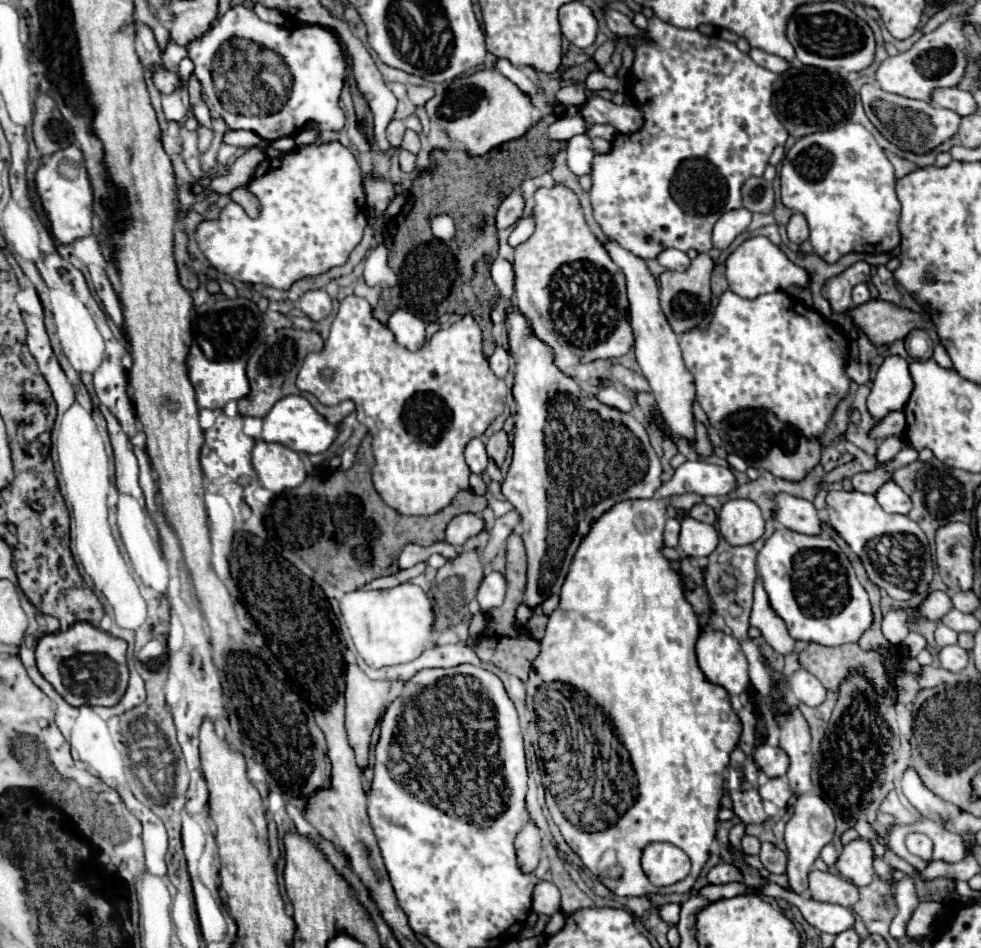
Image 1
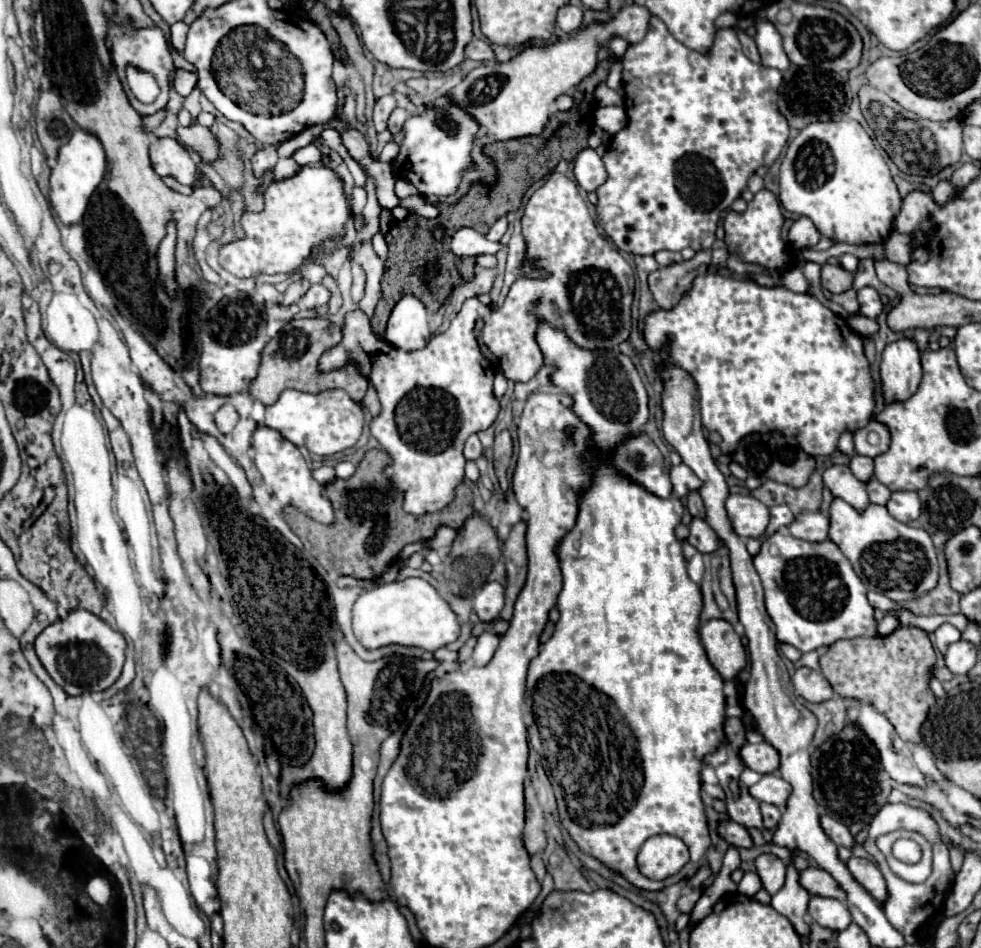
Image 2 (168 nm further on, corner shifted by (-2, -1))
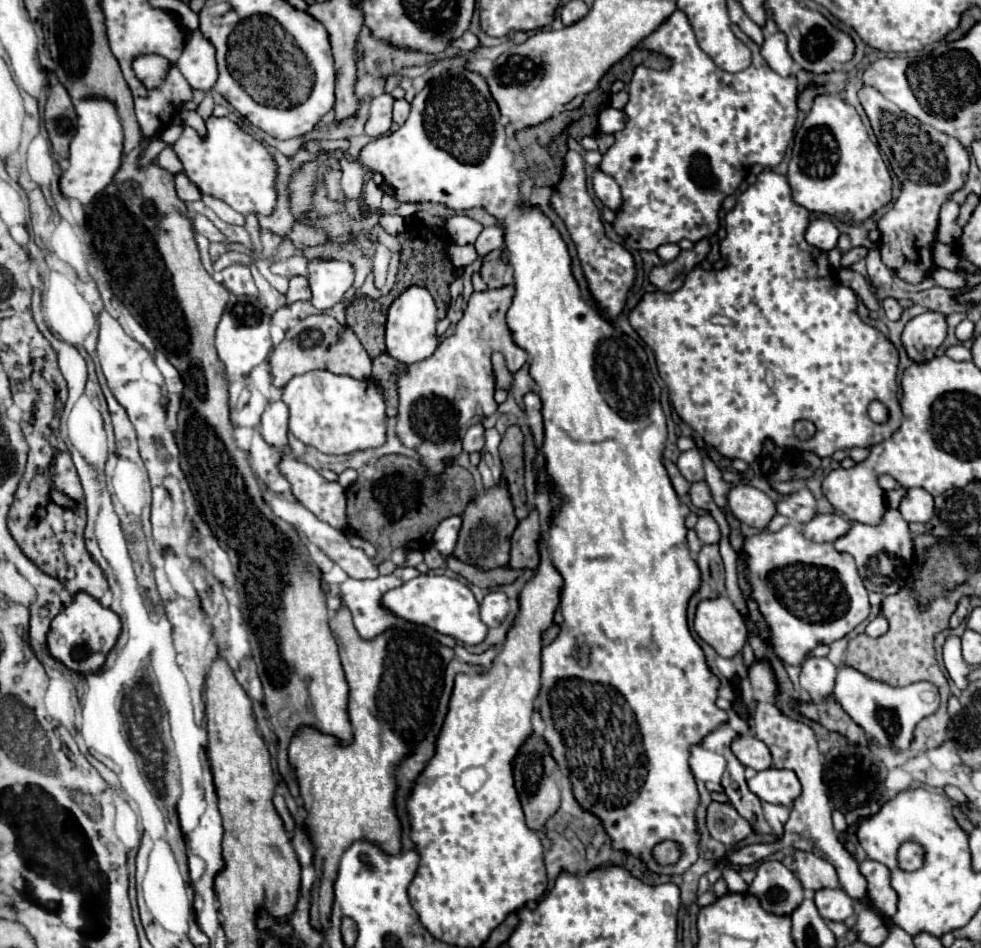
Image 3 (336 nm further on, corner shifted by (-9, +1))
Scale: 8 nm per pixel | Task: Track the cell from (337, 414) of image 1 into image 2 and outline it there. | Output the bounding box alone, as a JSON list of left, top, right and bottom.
[250,317,368,405]

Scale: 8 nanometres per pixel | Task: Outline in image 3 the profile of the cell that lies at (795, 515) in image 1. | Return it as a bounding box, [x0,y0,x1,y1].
[803,515,851,541]

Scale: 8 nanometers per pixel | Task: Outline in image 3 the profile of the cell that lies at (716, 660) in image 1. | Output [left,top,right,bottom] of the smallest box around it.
[695,595,747,657]

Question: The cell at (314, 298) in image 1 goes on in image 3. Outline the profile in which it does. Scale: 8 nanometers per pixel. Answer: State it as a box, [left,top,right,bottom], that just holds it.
[309,261,353,309]

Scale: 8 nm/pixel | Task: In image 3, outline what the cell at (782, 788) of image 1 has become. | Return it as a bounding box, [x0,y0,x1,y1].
[747,767,801,807]

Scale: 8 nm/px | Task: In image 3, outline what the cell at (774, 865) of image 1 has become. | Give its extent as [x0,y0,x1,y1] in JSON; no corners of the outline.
[749,861,805,915]

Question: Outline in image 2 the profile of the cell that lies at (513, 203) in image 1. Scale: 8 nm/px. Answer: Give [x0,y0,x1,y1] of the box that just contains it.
[486,217,508,241]

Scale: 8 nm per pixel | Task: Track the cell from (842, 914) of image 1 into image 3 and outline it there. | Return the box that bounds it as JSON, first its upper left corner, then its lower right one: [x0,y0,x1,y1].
[815,889,855,921]

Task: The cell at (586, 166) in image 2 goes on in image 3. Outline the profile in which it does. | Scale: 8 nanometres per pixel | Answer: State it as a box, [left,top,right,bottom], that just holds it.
[591,169,621,211]

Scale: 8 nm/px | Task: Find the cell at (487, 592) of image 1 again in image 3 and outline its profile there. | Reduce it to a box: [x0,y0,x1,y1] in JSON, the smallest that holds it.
[481,591,509,627]

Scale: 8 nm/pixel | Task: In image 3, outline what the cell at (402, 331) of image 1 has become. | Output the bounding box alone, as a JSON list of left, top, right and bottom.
[387,287,439,365]

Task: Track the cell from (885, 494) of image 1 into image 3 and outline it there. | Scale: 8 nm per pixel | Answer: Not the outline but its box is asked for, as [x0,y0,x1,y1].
[899,489,933,523]

